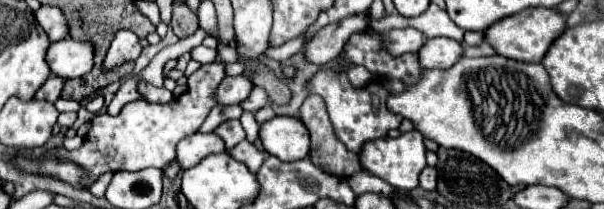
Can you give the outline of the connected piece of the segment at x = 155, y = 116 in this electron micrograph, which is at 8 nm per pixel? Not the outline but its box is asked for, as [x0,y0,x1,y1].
[57,64,225,184]

